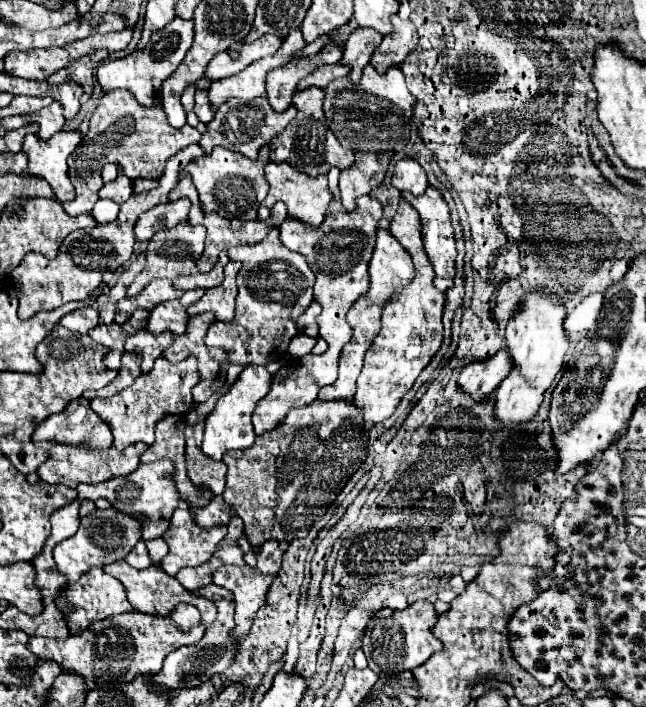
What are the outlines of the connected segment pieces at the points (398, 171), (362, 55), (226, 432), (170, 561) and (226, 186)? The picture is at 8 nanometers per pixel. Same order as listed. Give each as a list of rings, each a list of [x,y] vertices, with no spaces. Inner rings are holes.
[[[409,157],[395,163],[391,181],[393,181],[393,187],[397,187],[399,191],[409,191],[413,195],[423,195],[425,189],[429,187],[427,173],[415,159],[409,159]]]
[[[357,27],[347,39],[345,51],[343,51],[343,57],[339,63],[347,65],[351,69],[357,69],[357,71],[363,69],[369,63],[373,51],[381,43],[381,39],[383,37],[377,31],[373,31],[369,27]]]
[[[247,365],[241,371],[241,375],[235,381],[235,385],[231,387],[231,391],[217,401],[215,409],[209,413],[209,419],[205,419],[205,435],[203,435],[203,453],[205,455],[219,461],[231,449],[247,449],[249,445],[253,445],[255,433],[253,433],[253,425],[251,425],[251,415],[253,415],[257,401],[261,401],[267,395],[267,391],[271,387],[271,377],[273,375],[265,367],[259,367],[259,365]]]
[[[185,503],[177,507],[173,513],[171,525],[165,531],[163,539],[169,545],[167,557],[161,561],[161,567],[175,577],[175,573],[181,567],[199,567],[207,563],[219,545],[219,541],[225,537],[227,525],[217,525],[217,527],[197,527],[193,513]]]
[[[269,145],[259,149],[259,157],[255,161],[247,159],[241,153],[227,151],[225,147],[215,147],[211,155],[205,155],[201,159],[189,163],[181,171],[179,179],[189,173],[193,185],[199,191],[199,201],[201,201],[203,211],[207,211],[207,213],[215,211],[225,219],[249,221],[249,219],[257,217],[257,209],[269,191],[269,185],[267,185],[265,175],[263,175],[263,167],[267,163],[269,163]]]

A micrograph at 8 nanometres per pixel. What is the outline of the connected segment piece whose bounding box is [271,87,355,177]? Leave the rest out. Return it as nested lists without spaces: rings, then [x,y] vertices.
[[[309,87],[305,91],[297,91],[293,95],[293,105],[297,107],[297,117],[289,123],[285,131],[271,139],[271,161],[281,163],[287,161],[289,165],[297,167],[301,173],[309,177],[327,175],[331,167],[345,169],[353,165],[353,151],[345,149],[329,131],[323,115],[323,91],[319,87]]]

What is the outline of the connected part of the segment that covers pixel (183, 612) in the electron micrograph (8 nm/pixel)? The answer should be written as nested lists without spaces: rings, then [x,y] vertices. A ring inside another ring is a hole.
[[[187,603],[177,605],[177,625],[179,625],[183,631],[187,631],[187,629],[193,627],[193,625],[197,625],[199,621],[201,621],[201,617],[199,617],[199,611],[197,611],[195,607],[191,607],[191,605],[187,605]]]

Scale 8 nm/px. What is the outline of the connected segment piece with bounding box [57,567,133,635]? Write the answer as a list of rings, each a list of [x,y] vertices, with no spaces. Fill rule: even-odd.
[[[93,567],[93,571],[87,571],[85,575],[81,575],[81,579],[77,583],[71,583],[67,587],[67,591],[63,591],[57,599],[57,607],[61,607],[65,611],[65,599],[69,603],[69,629],[71,633],[81,633],[87,625],[91,625],[93,621],[105,619],[105,617],[113,617],[119,613],[129,613],[133,611],[131,603],[125,597],[125,589],[119,583],[119,579],[107,575],[101,567]]]

